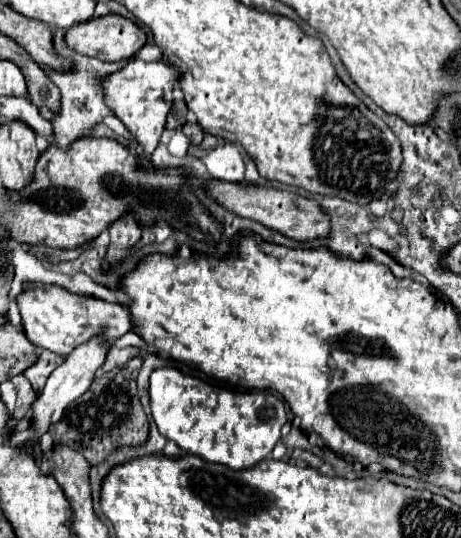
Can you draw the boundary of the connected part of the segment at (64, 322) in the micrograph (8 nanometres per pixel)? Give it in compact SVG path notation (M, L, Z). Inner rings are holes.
M24 284L22 292L16 296L16 304L22 314L26 338L32 344L62 356L68 356L76 346L92 340L94 336L102 334L108 342L112 342L130 330L130 316L126 316L126 308L120 304L80 296L58 284Z

